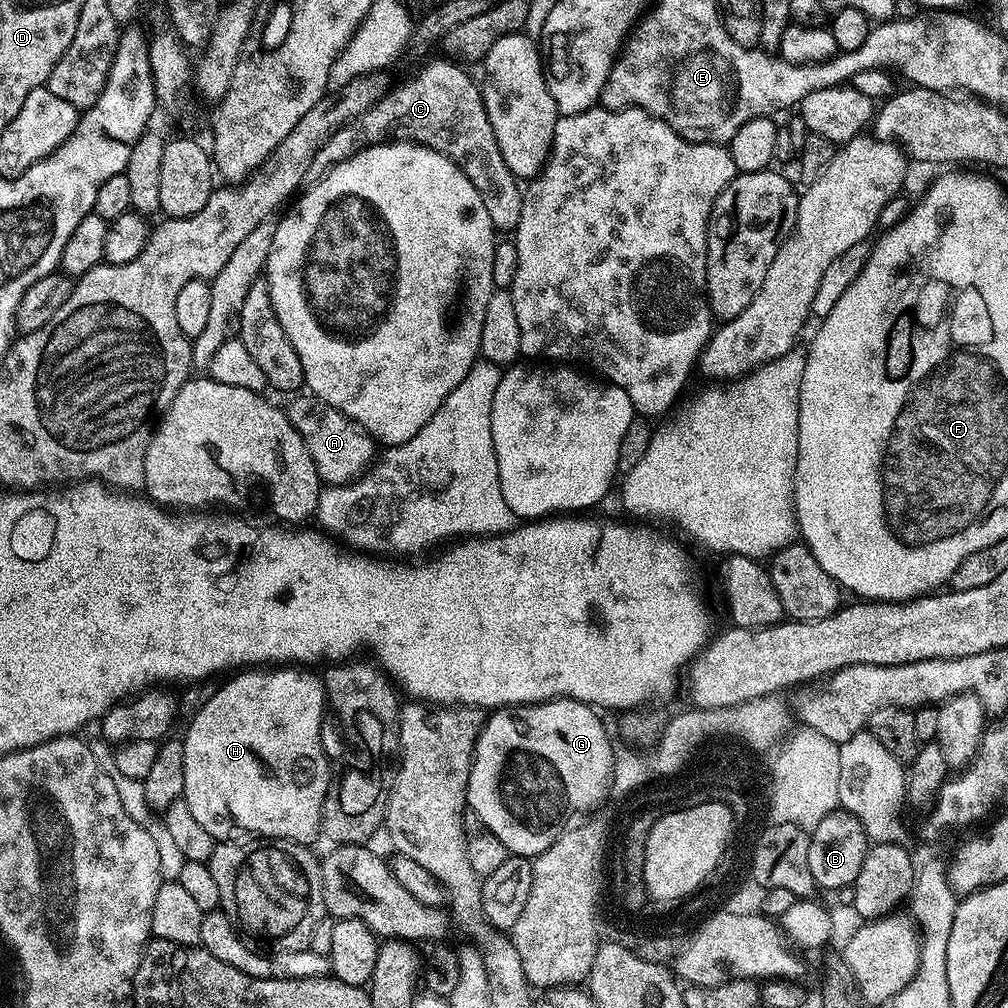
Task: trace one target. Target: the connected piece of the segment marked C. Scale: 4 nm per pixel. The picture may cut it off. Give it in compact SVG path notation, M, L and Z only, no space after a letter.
M429 59L409 80L401 82L397 88L392 88L388 93L381 95L375 104L371 104L365 112L358 114L349 124L343 124L314 154L314 162L310 162L310 170L306 170L308 184L317 184L336 164L346 162L354 154L362 150L372 148L375 144L387 144L389 142L411 142L421 144L454 162L474 182L474 190L482 194L482 203L486 206L486 214L490 214L490 222L501 233L511 233L518 226L522 218L522 202L524 194L521 181L506 166L502 158L502 150L498 150L498 138L494 138L494 126L490 126L490 118L486 114L482 88L476 84L456 64L448 60Z

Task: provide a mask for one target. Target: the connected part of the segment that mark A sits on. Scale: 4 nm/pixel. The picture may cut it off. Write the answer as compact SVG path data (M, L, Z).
M296 394L289 400L292 401L286 404L286 411L290 422L302 434L302 442L306 442L306 450L310 450L310 458L314 458L314 466L325 485L351 484L372 468L378 456L378 444L361 424L317 396Z

